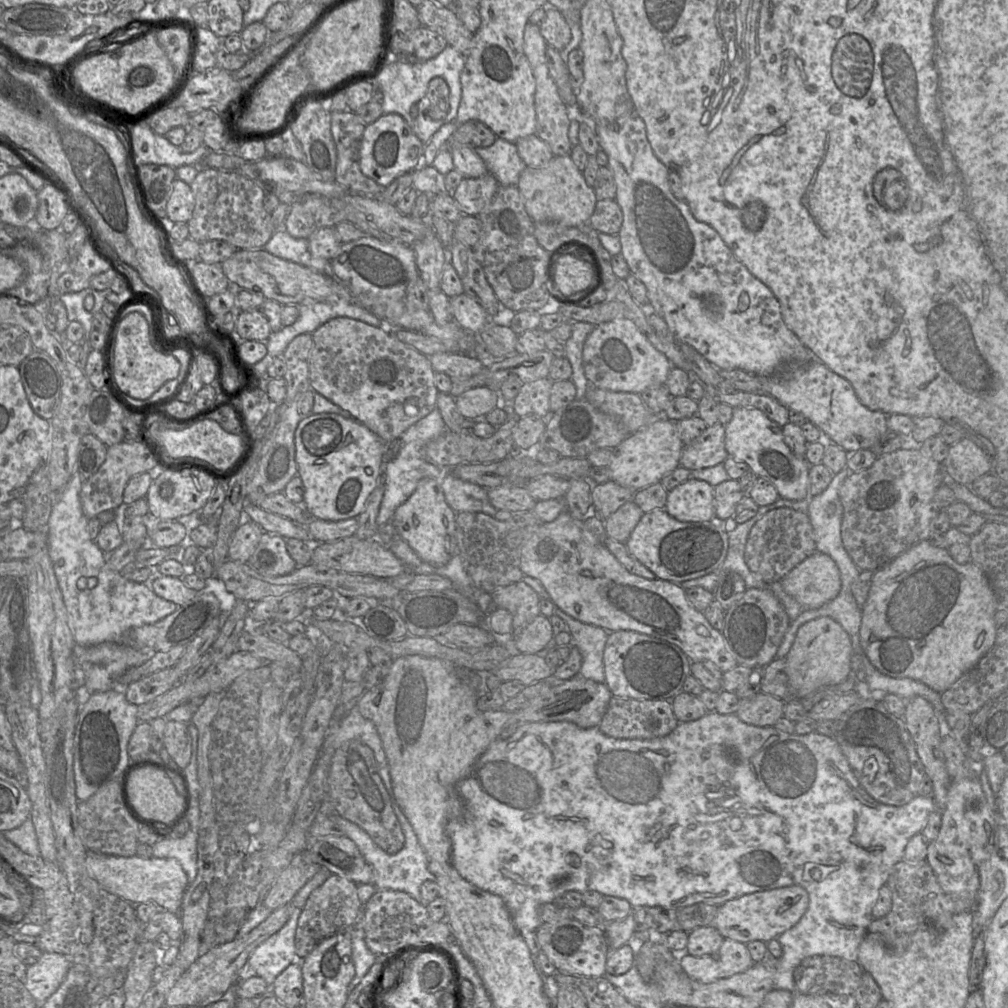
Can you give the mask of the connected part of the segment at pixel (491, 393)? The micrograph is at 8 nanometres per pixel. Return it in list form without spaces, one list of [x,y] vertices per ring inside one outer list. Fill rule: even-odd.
[[[486,386],[470,388],[455,397],[458,412],[467,419],[491,411],[497,405],[497,391]]]

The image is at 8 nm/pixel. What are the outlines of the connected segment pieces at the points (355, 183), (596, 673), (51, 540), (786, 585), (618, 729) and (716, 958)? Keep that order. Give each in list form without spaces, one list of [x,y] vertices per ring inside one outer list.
[[[350,111],[330,112],[331,134],[335,143],[337,160],[335,182],[349,192],[366,197],[376,197],[382,187],[365,176],[359,166],[359,146],[366,125]]]
[[[554,607],[554,614],[566,622],[572,636],[572,645],[577,647],[582,655],[579,675],[585,679],[604,683],[604,649],[609,632],[602,627],[576,620],[559,607]]]
[[[75,471],[64,489],[57,495],[46,526],[47,548],[54,574],[60,588],[67,612],[68,624],[78,647],[92,646],[103,642],[122,642],[125,633],[133,628],[156,623],[175,612],[178,608],[173,602],[159,597],[150,583],[136,583],[125,579],[119,572],[109,568],[107,554],[91,540],[88,533],[88,519],[84,515],[80,491],[83,478]]]
[[[819,551],[798,564],[780,582],[785,593],[804,610],[822,607],[836,598],[841,590],[837,564]]]
[[[612,696],[598,729],[606,736],[618,739],[654,739],[669,735],[678,724],[670,700],[636,700]]]
[[[725,939],[714,955],[696,957],[678,954],[679,965],[692,979],[708,984],[744,972],[754,961],[745,943]]]

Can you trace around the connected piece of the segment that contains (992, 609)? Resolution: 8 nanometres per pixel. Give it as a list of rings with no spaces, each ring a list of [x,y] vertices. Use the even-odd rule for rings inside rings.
[[[924,540],[874,572],[868,598],[861,608],[861,646],[881,673],[893,678],[911,678],[942,693],[994,645],[998,628],[994,617],[998,608],[986,575],[975,563],[958,564],[947,548]]]

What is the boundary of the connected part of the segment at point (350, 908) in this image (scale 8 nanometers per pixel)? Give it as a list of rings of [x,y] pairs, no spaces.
[[[330,877],[316,888],[306,900],[298,919],[295,934],[297,960],[303,960],[323,940],[343,929],[351,929],[361,910],[357,885],[343,877]]]

